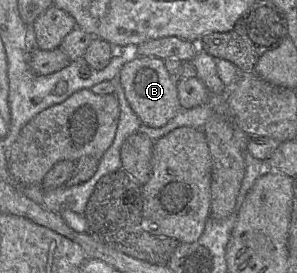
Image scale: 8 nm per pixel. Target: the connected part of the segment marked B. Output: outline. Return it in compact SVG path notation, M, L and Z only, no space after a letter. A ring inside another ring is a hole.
M133 56L118 74L126 99L142 124L151 128L166 125L181 109L177 83L165 67L163 59L147 56Z

